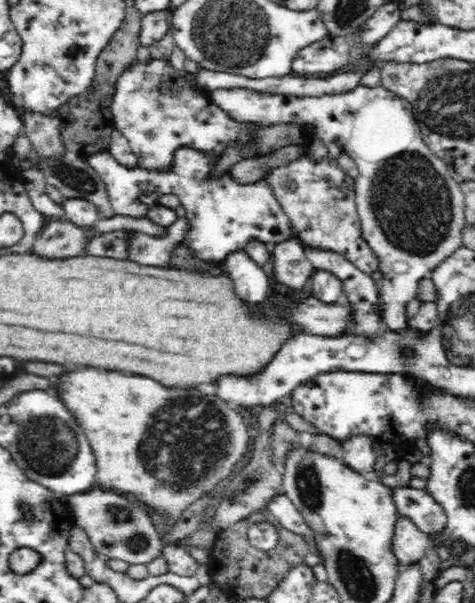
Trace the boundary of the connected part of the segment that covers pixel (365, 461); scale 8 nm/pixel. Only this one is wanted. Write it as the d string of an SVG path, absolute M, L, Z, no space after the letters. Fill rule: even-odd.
M359 433L345 439L341 442L343 460L361 474L373 471L372 468L376 463L375 451L373 451L375 441L376 437L368 433Z

